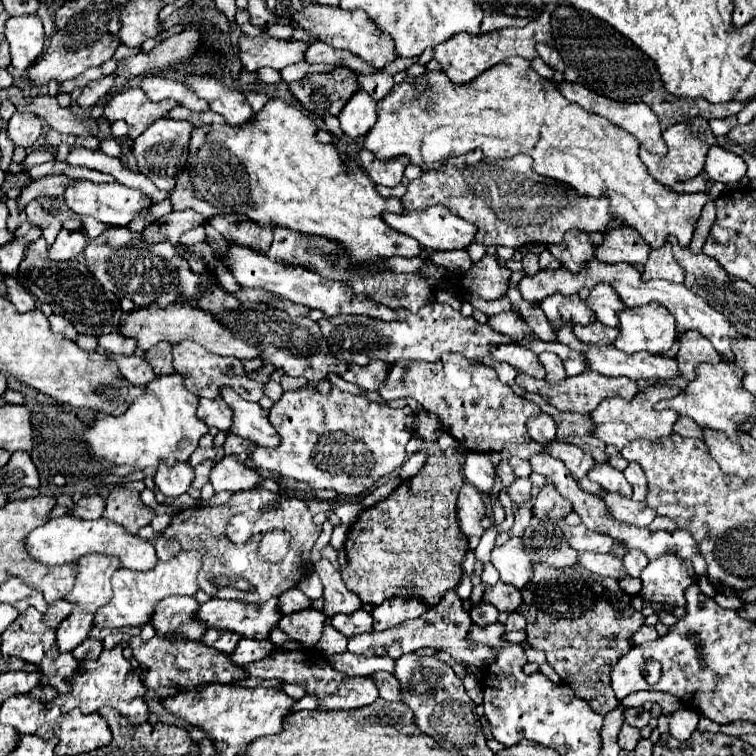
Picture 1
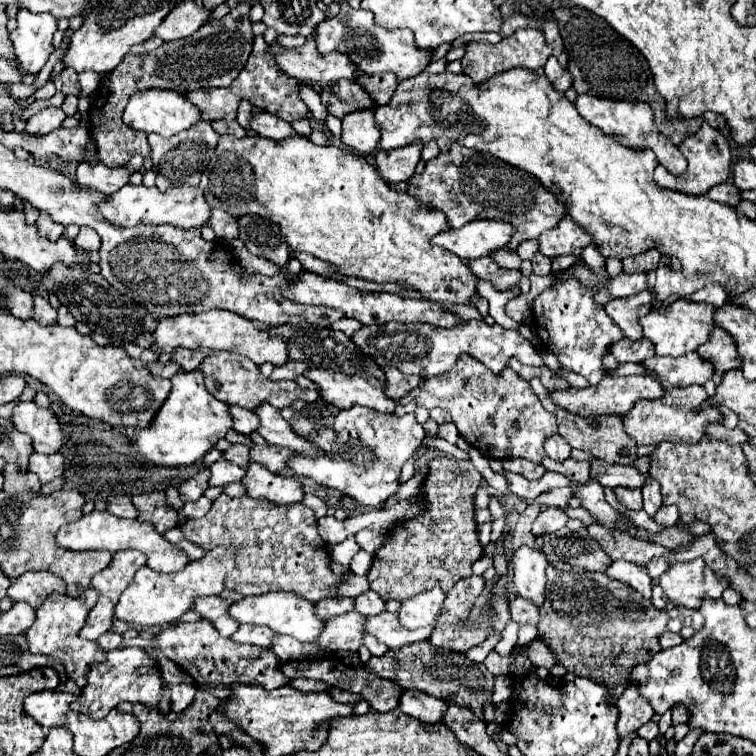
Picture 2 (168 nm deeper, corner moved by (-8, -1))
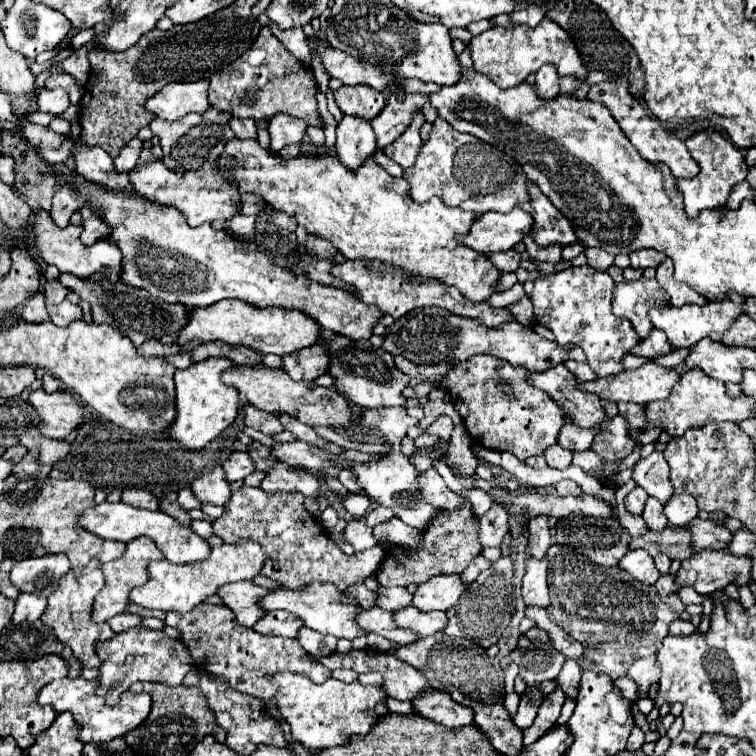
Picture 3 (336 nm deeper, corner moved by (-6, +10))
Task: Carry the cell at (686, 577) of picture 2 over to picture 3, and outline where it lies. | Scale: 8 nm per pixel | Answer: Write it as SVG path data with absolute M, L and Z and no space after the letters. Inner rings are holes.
M706 550L682 560L676 574L678 586L692 586L702 596L722 590L730 582L750 582L750 558L734 556L724 550Z

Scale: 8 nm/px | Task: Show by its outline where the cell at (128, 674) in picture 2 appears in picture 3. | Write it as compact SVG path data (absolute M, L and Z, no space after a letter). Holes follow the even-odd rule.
M140 626L130 628L126 632L120 632L112 640L98 644L96 654L102 660L102 666L100 666L100 678L102 678L102 682L100 682L98 694L102 694L106 698L116 698L120 692L126 692L128 686L134 684L134 682L156 682L156 684L166 684L170 688L176 688L176 686L182 684L182 678L192 670L192 666L190 666L192 658L188 654L186 646L180 640L168 638L162 630L144 630Z

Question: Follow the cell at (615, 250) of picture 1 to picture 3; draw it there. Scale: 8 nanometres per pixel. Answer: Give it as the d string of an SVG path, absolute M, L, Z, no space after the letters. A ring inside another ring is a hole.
M636 250L630 254L630 266L634 268L656 268L662 260L666 258L666 254L658 252L658 250Z

